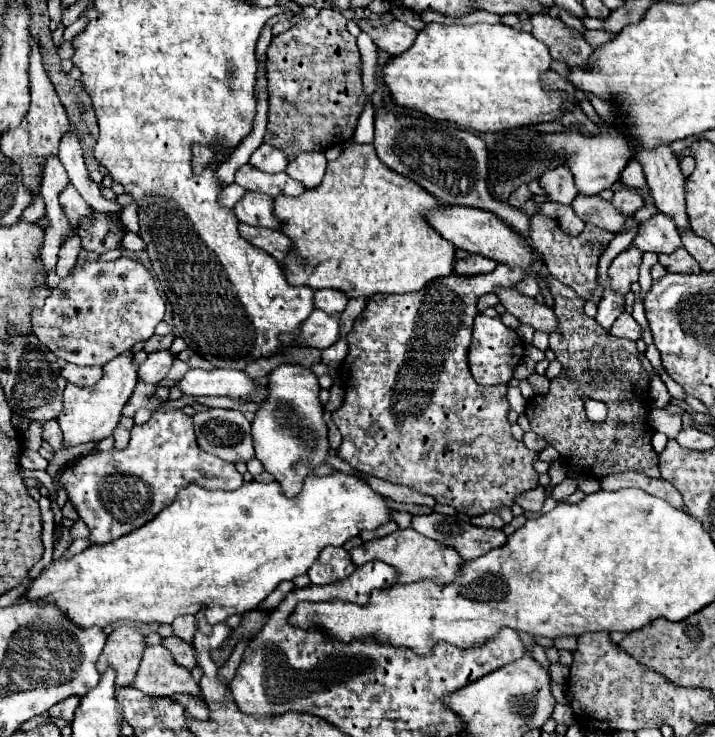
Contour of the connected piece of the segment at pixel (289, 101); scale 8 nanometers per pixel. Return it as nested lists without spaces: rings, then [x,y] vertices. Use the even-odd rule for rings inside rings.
[[[320,9],[314,19],[302,19],[288,31],[272,39],[266,53],[266,73],[268,73],[268,129],[264,143],[280,149],[288,161],[302,151],[326,151],[334,145],[344,145],[352,139],[358,125],[358,117],[364,111],[368,97],[360,79],[360,53],[356,47],[356,37],[346,29],[348,19],[336,9]]]

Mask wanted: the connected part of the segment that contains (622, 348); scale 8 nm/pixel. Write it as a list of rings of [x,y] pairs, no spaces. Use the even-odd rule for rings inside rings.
[[[550,275],[546,277],[546,285],[554,297],[554,315],[558,319],[556,331],[550,333],[550,349],[556,353],[556,359],[562,363],[564,369],[558,379],[550,381],[548,395],[536,395],[534,399],[528,401],[526,417],[530,419],[532,431],[538,433],[540,437],[544,437],[552,447],[556,447],[562,455],[562,461],[566,461],[568,465],[580,467],[580,471],[586,475],[604,477],[604,475],[620,473],[620,471],[640,471],[650,477],[660,477],[658,453],[652,449],[652,443],[650,443],[654,429],[644,419],[646,409],[648,409],[646,405],[650,403],[650,397],[648,397],[650,377],[638,361],[636,343],[628,341],[628,339],[612,337],[608,331],[600,329],[600,325],[584,313],[584,299],[580,295],[576,295],[574,289],[570,289],[568,285],[560,283],[558,279],[550,277]],[[582,395],[606,403],[606,407],[608,407],[606,421],[590,423],[586,419]]]

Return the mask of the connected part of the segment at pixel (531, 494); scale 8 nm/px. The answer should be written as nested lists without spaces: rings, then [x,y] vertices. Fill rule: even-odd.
[[[538,485],[536,489],[530,489],[530,491],[520,493],[520,495],[516,497],[516,503],[518,503],[522,509],[526,509],[526,511],[534,511],[534,513],[538,513],[540,507],[542,507],[542,503],[544,503],[544,499],[546,499],[544,487]]]

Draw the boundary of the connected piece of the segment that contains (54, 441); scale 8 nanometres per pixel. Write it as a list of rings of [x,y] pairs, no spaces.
[[[52,419],[52,421],[46,421],[46,423],[44,423],[44,433],[42,433],[42,437],[44,437],[44,441],[48,441],[48,443],[50,443],[50,447],[52,447],[54,451],[64,449],[62,429],[60,429],[60,425],[58,425],[58,421],[56,421],[56,419]]]

